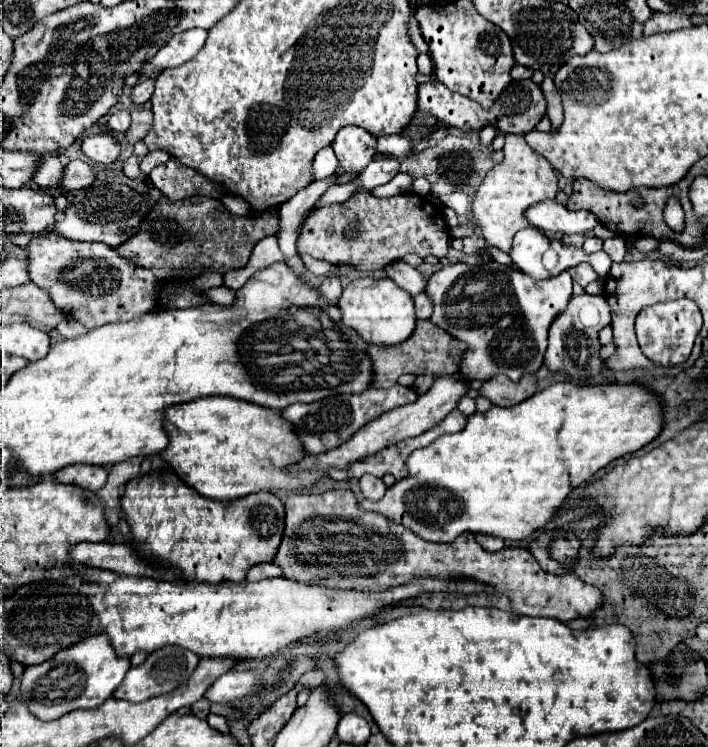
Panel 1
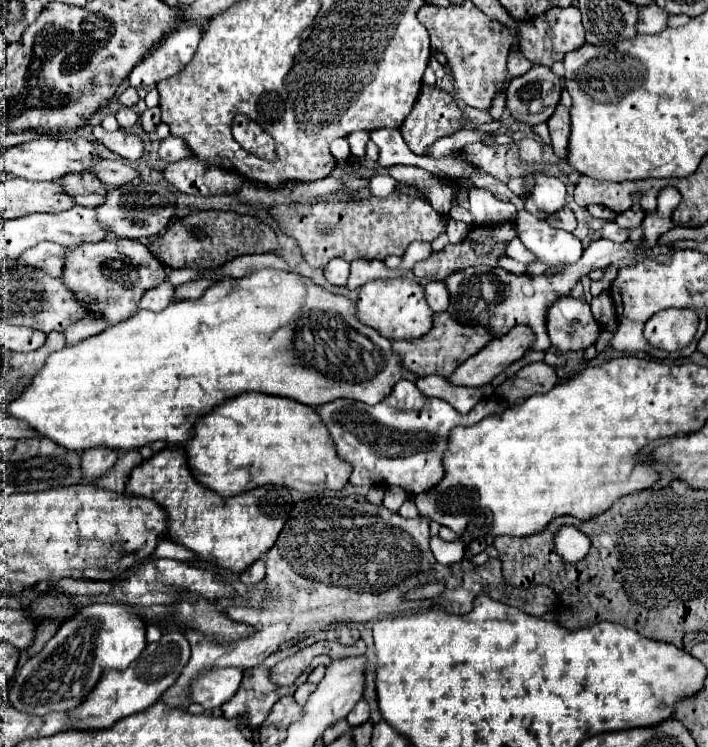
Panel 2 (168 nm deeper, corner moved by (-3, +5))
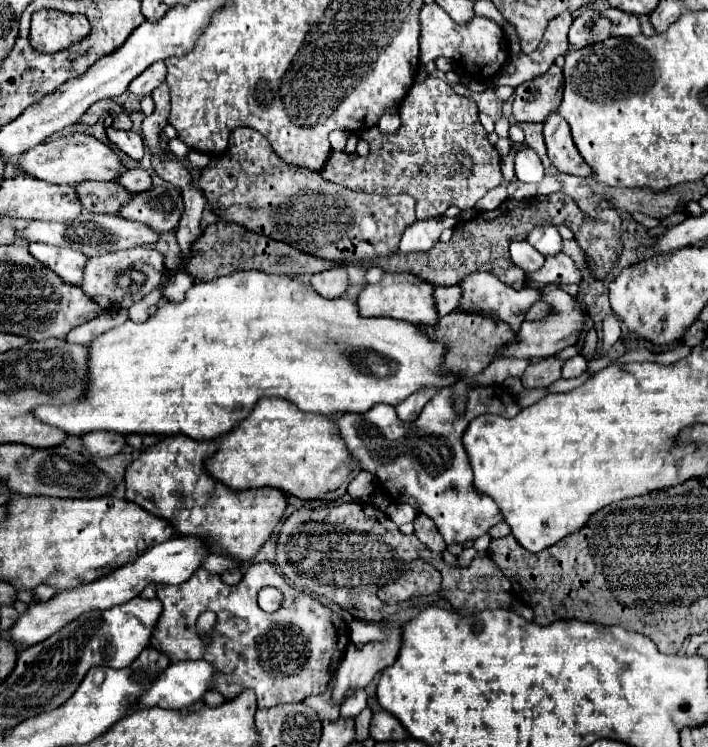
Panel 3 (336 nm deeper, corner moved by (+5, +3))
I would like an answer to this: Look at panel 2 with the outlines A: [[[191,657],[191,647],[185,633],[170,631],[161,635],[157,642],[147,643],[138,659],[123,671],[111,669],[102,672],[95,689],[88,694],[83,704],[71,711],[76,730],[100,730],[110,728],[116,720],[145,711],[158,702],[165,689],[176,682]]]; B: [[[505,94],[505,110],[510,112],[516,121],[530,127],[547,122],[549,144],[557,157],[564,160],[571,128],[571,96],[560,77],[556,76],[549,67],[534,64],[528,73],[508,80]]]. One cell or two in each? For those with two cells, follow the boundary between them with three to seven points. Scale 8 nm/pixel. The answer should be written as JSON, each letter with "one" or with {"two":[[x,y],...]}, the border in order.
{"A":"one","B":{"two":[[564,87],[560,91],[559,101],[547,121]]}}

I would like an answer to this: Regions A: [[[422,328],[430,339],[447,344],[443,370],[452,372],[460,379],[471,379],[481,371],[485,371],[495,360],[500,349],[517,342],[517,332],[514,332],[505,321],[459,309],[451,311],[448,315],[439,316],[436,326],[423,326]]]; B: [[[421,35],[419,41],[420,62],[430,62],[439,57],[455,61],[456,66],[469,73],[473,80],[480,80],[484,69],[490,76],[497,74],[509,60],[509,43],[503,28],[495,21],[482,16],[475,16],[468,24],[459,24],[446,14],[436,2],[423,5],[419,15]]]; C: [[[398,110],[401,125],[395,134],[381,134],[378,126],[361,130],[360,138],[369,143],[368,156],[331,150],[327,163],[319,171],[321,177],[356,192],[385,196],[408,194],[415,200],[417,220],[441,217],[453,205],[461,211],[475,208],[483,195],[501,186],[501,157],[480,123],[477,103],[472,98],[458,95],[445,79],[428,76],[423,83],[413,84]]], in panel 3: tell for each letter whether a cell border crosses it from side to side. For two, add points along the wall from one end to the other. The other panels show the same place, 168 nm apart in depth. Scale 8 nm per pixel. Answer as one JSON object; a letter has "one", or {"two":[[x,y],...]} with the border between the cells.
{"A":"one","B":"one","C":"one"}

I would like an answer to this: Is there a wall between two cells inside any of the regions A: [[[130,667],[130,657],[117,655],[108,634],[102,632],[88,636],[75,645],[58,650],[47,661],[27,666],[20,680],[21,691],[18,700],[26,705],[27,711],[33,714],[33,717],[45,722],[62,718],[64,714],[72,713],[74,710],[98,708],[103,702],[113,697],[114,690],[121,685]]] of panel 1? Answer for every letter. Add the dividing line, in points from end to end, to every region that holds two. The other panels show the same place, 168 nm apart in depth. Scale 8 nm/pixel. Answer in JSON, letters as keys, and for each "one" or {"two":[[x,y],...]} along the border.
{"A":"one"}

